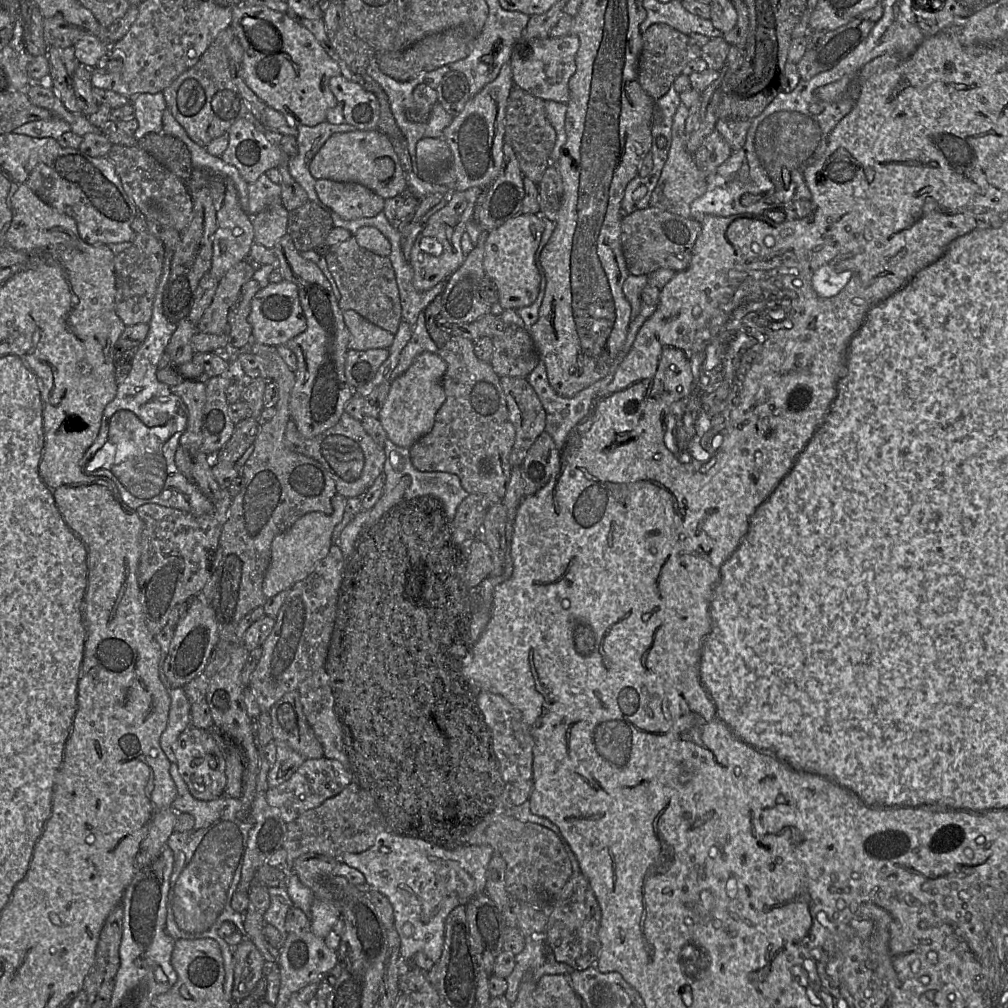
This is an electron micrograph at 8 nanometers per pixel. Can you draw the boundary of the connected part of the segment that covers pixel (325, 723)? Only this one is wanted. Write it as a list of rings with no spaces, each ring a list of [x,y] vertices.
[[[325,667],[305,679],[296,690],[307,722],[323,747],[323,757],[339,761],[350,770],[342,729],[334,711],[334,697]]]

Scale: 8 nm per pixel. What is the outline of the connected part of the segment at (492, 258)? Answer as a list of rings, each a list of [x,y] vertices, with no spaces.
[[[520,213],[489,231],[485,241],[483,268],[485,275],[496,283],[499,304],[504,310],[529,306],[538,296],[541,277],[535,266],[534,256],[544,229],[541,214]]]

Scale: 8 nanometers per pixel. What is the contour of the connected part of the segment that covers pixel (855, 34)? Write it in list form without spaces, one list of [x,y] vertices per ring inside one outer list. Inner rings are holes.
[[[857,17],[834,30],[825,31],[816,45],[796,63],[802,79],[830,69],[863,41],[875,22]]]

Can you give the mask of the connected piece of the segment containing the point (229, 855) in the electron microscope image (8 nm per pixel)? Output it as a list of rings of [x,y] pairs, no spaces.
[[[173,688],[168,694],[171,704],[168,723],[160,737],[160,745],[170,762],[169,773],[177,791],[171,808],[176,813],[190,814],[194,818],[194,825],[185,832],[173,832],[168,838],[167,844],[173,853],[174,866],[167,898],[166,932],[174,940],[211,938],[218,943],[225,969],[224,993],[226,998],[232,1001],[233,948],[219,936],[218,930],[223,922],[229,921],[244,938],[247,937],[244,929],[244,913],[233,910],[231,900],[241,878],[248,833],[253,822],[250,815],[242,809],[240,798],[221,795],[214,800],[201,801],[191,795],[178,772],[173,750],[179,735],[191,726],[192,705],[183,688]]]

